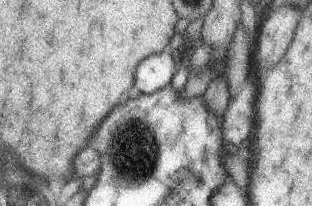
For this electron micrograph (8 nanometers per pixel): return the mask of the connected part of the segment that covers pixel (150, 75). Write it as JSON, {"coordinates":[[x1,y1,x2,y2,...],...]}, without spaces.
{"coordinates":[[171,50,147,56,136,65,133,86,141,93,153,93,171,84,177,69]]}

